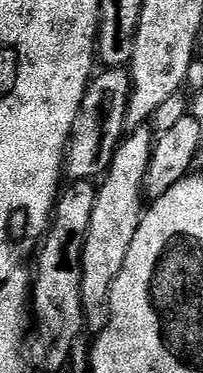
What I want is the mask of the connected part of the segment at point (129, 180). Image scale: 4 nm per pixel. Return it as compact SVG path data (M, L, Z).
M148 127L132 129L117 145L113 161L109 163L109 171L100 181L93 199L90 222L82 246L81 298L86 325L90 329L93 327L94 333L97 334L109 323L108 303L111 286L115 278L119 278L119 270L123 270L123 262L127 259L127 250L131 250L131 242L135 242L135 230L139 230L139 222L143 215L141 200L146 199L145 179L154 143L154 133Z

